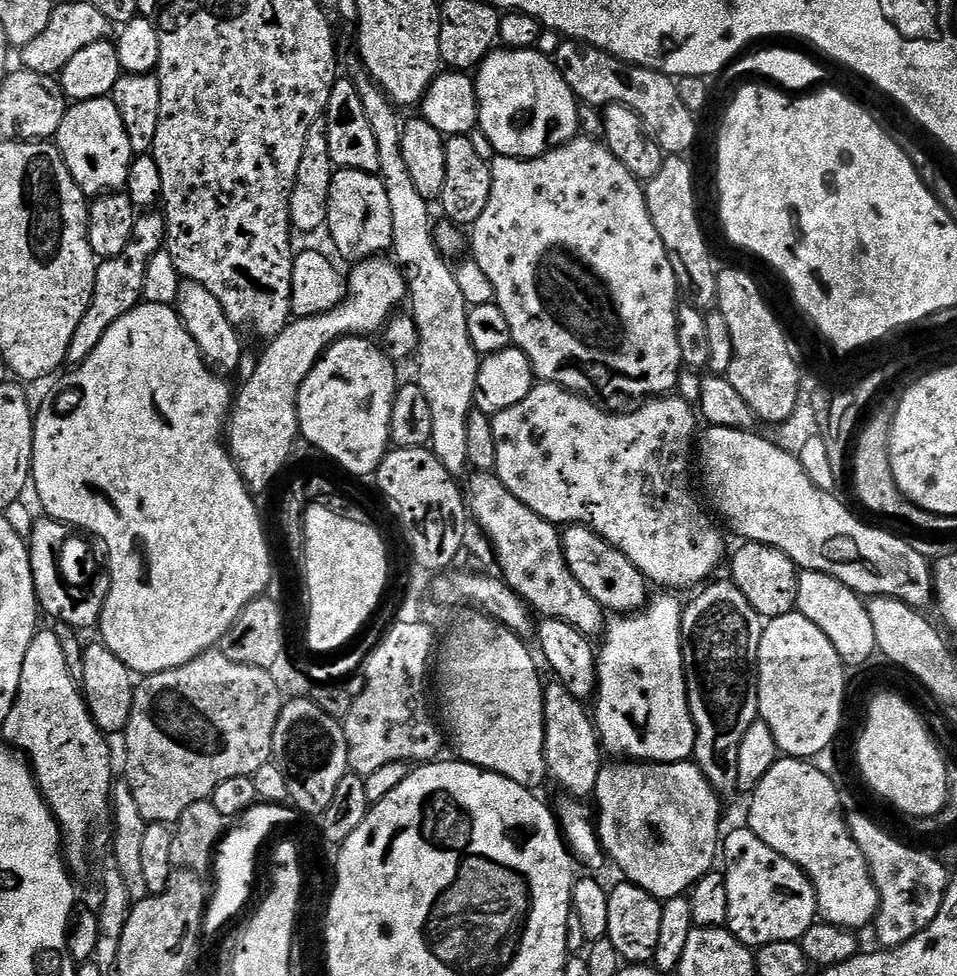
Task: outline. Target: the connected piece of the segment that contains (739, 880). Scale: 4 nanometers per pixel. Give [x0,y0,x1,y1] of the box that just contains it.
[722,826,817,950]

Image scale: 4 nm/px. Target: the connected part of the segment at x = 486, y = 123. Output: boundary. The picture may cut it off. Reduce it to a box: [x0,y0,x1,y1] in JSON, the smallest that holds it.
[475,48,580,160]

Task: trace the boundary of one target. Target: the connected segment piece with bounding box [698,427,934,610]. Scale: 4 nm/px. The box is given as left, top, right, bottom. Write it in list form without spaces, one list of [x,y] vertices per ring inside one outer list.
[[[709,427],[708,433],[704,436],[704,441],[698,444],[698,460],[700,456],[700,468],[704,471],[704,488],[708,491],[708,496],[712,499],[714,507],[720,511],[720,516],[724,520],[728,520],[728,524],[737,532],[738,535],[744,536],[745,541],[753,544],[769,544],[778,550],[782,550],[787,556],[792,557],[792,561],[798,566],[807,566],[809,569],[817,572],[825,572],[834,578],[838,578],[838,582],[842,582],[846,586],[850,586],[850,590],[859,592],[865,598],[873,596],[889,596],[895,600],[904,600],[911,608],[927,609],[927,604],[931,605],[934,600],[934,568],[928,560],[915,548],[912,544],[907,544],[900,536],[895,536],[892,532],[887,532],[884,528],[871,528],[868,524],[863,524],[854,513],[848,512],[844,516],[844,512],[831,499],[829,493],[823,492],[818,486],[814,486],[814,482],[810,482],[810,478],[806,474],[806,470],[802,470],[799,459],[795,455],[788,453],[780,448],[779,444],[771,440],[768,441],[764,436],[755,436],[755,431],[745,430],[742,428],[718,428]]]

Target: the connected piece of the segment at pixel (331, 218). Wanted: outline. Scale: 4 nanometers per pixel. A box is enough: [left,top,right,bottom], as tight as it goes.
[326,168,393,264]

